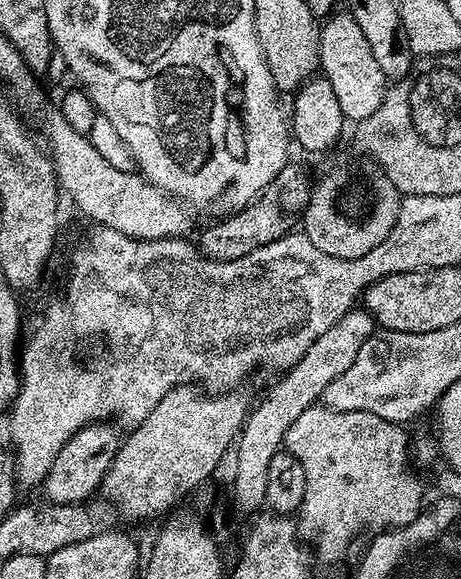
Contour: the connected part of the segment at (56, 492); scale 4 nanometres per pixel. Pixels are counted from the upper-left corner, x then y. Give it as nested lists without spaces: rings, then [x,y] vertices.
[[[110,422],[89,424],[87,428],[80,429],[63,446],[60,454],[56,454],[56,462],[52,462],[52,470],[48,470],[44,481],[45,499],[51,504],[80,504],[89,501],[89,496],[101,489],[104,474],[118,453],[120,435],[117,431],[119,429]]]

